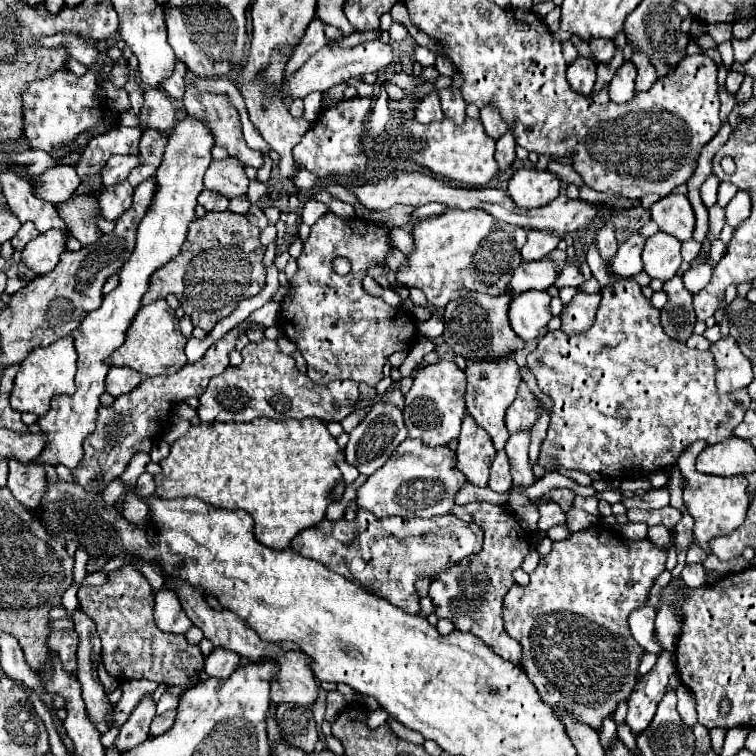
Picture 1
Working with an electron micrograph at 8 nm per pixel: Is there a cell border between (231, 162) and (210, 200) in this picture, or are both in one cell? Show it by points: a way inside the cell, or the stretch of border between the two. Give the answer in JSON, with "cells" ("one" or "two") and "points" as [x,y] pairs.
{"cells":"two","points":[[206,187],[208,189],[211,189],[212,191],[218,191],[219,194],[225,195],[230,200]]}

